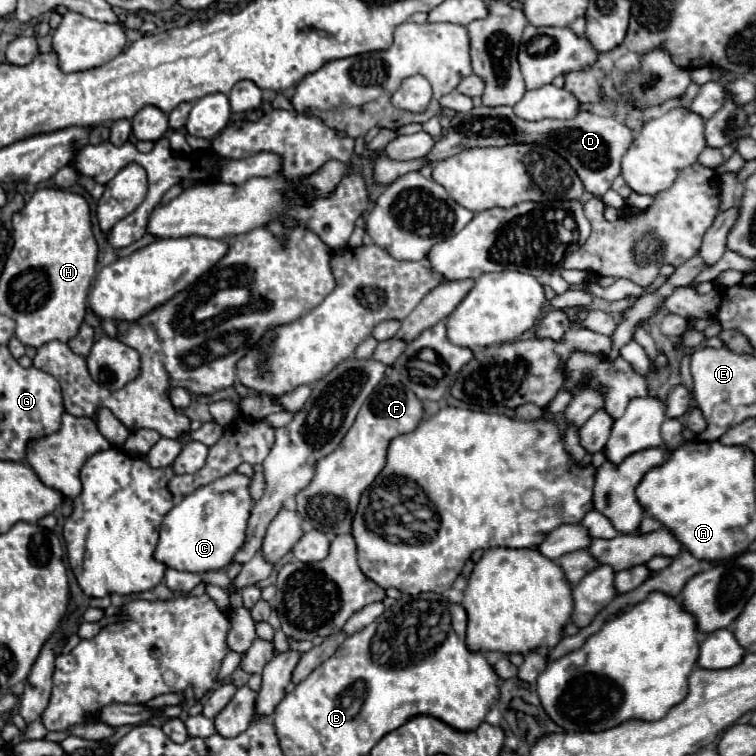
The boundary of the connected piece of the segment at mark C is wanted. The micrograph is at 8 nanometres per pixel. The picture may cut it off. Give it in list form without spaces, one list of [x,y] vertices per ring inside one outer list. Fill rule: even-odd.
[[[229,473],[209,485],[183,497],[163,519],[155,559],[165,567],[189,573],[223,569],[245,541],[245,525],[253,499],[249,495],[249,477]]]

